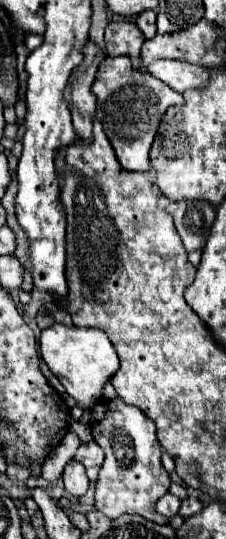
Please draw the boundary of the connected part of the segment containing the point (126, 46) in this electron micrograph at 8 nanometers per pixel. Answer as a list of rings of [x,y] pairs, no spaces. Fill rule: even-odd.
[[[114,21],[106,27],[106,53],[108,57],[128,55],[132,59],[134,69],[140,69],[140,47],[144,43],[144,35],[134,23]]]

